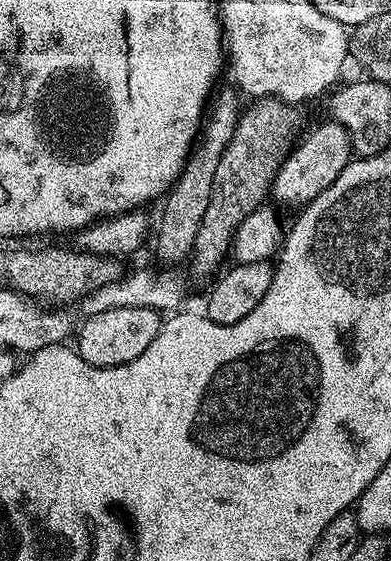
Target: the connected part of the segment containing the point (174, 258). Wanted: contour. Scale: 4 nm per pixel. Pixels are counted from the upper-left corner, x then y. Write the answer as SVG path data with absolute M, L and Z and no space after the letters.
M218 87L212 93L207 104L207 119L199 133L195 147L185 161L185 169L173 183L164 197L161 208L161 221L155 224L155 240L157 236L157 256L165 266L181 266L192 257L195 238L199 234L199 226L203 222L203 214L207 211L207 202L211 202L211 190L215 182L215 166L219 166L219 158L227 144L235 134L235 128L243 111L242 97L238 89Z

